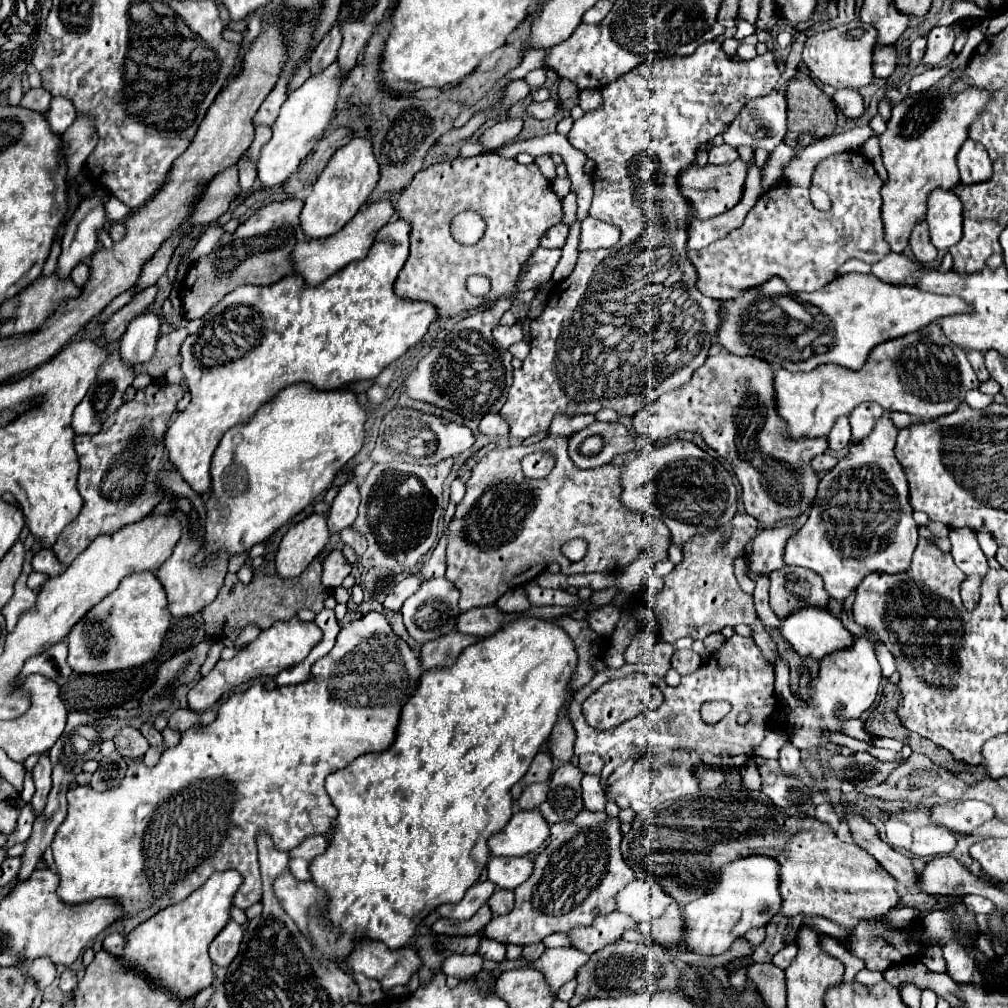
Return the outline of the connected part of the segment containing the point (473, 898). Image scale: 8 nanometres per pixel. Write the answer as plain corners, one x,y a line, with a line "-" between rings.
492,881
474,883
474,885
466,891
466,895
464,895
464,899
462,899
460,903
440,905
440,907
436,907
434,911
436,911
440,917
450,917
450,919
458,919
458,921
468,919
468,917
472,917
472,915
490,899
490,895
494,893
494,889
496,889
496,885
494,885

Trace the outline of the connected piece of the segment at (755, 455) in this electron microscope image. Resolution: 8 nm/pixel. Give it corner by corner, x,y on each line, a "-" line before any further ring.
720,351
718,355
708,357
706,363
704,363
700,369
694,371
692,379
690,379
686,385
682,385
678,391
666,393
666,395
662,395
656,403
650,403
650,405
646,405
644,409
640,409
640,411
634,415
632,425
634,425
634,429
636,429
642,437
648,437
650,441
668,439
668,437
672,437
672,435
676,435
676,433
680,433
680,431
696,431
696,433
700,433
700,435
704,437
704,441
708,443
708,447
712,447
714,451
718,451
718,455
724,457
724,459
732,465
736,477
738,477
738,481
740,481
740,485
742,485
742,501
744,501
746,513
750,513
752,517
758,517
760,523
764,523
764,525
770,527
770,525
780,523
780,521
786,521
786,519
796,519
796,517
800,517
800,515
808,509
808,505
812,503
812,499
814,499
814,495
816,495
816,489
818,489
818,475
810,469
810,459
812,459
814,455
826,451
826,437
816,437
816,439
812,439
812,447
798,445
798,441
792,441
792,439
786,437
786,427
782,425
782,419
774,413
772,395
774,395
774,389
772,389
772,369
770,369
770,363
766,363
764,359
758,359
758,357
738,357
738,355

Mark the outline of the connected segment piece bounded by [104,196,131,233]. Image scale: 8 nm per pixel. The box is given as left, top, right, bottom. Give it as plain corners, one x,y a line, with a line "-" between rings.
109,196
106,201
110,202
104,203
106,209
106,218
108,219
108,221
106,221
106,227
104,227
104,230
109,233
111,223
120,222
127,219
131,214
131,209
114,196

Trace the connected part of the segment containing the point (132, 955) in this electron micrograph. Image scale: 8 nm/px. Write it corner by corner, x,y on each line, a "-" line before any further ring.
230,869
214,873
214,877
210,877
186,901
158,911
154,917
138,925
130,935
126,935
122,959
130,965
142,967
152,979
158,979
162,987
172,989
180,999
194,997
214,979
208,945
230,921
232,899
240,885
242,877
238,871

